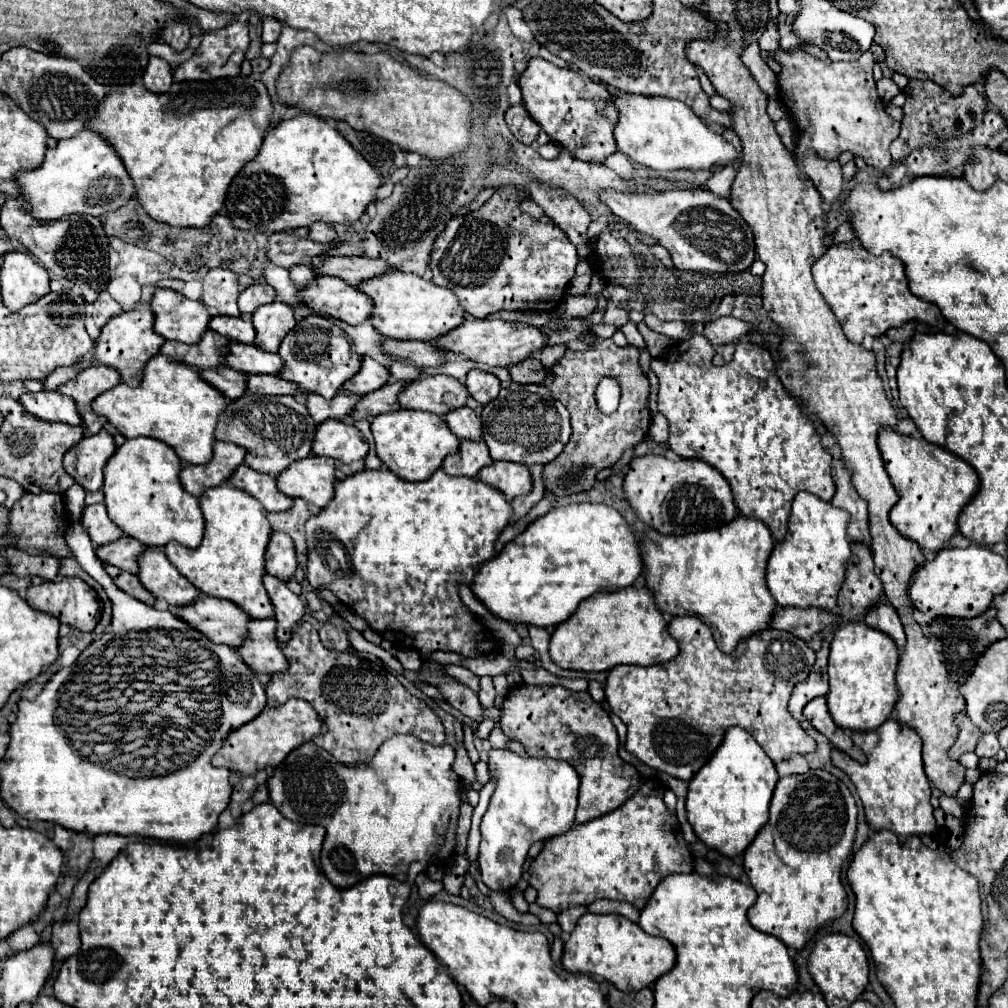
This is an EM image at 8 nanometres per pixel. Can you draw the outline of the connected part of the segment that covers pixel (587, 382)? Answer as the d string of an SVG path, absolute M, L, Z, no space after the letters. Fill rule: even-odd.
M598 338L596 346L588 352L564 352L560 360L552 368L548 368L544 386L560 400L570 416L572 416L572 440L568 448L552 462L544 466L542 482L548 492L554 496L578 494L580 490L590 490L596 482L596 474L602 468L610 468L622 456L626 448L634 448L642 442L650 428L650 410L648 410L648 378L640 368L640 350L635 346L618 348L612 340ZM608 376L614 378L620 388L620 406L614 414L602 414L596 408L596 386L598 382Z

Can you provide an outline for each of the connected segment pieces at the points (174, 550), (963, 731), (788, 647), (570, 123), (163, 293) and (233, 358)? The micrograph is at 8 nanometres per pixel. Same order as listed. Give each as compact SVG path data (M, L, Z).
M228 484L216 486L216 488L208 488L200 498L200 508L204 512L204 520L206 520L206 532L204 532L204 540L198 548L190 550L178 542L168 542L166 544L166 556L168 560L178 568L178 572L192 584L196 586L202 594L214 596L214 598L224 598L234 602L238 608L242 608L244 612L248 612L250 618L272 618L274 610L272 610L272 602L268 600L268 594L262 586L262 576L264 576L264 552L266 552L266 544L270 540L272 528L266 520L266 512L260 508L260 502L252 496L248 496L246 492L238 490L238 488L230 488Z
M960 714L956 718L956 722L960 724L960 736L958 736L956 744L950 748L950 752L952 752L952 756L960 758L964 752L974 752L978 740L982 736L982 732L970 722L970 718L966 714Z
M678 616L668 622L668 632L674 632L674 638L680 646L680 654L658 666L616 666L610 670L604 694L616 716L626 724L628 738L626 750L632 752L638 760L666 772L678 780L690 782L690 778L712 758L716 748L722 742L722 736L728 728L740 726L748 730L756 742L764 748L772 762L782 762L792 754L810 754L816 750L816 742L800 728L800 724L788 712L788 700L798 682L804 682L814 666L814 652L808 644L794 634L776 632L776 656L772 652L774 644L766 642L760 634L742 638L732 654L718 650L712 632L702 624L702 620L692 616Z
M532 58L528 62L528 68L518 78L518 86L522 90L522 104L530 118L542 126L552 142L568 148L572 156L586 162L604 162L616 152L612 130L618 114L606 86L568 68L558 68L544 58Z
M164 288L154 290L150 308L154 312L154 330L166 340L178 340L182 344L196 344L212 318L204 304Z
M230 342L226 354L226 366L244 372L244 374L278 374L282 368L282 360L278 354L264 352L254 344Z

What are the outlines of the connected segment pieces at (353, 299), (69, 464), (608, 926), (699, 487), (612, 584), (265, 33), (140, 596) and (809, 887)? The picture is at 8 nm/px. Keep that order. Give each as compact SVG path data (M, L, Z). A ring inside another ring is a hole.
M318 276L304 288L300 288L300 300L316 314L342 320L350 326L370 320L372 300L350 284L342 284L330 276Z
M102 428L98 434L84 436L64 454L64 470L84 488L96 492L102 488L102 468L116 452L112 436Z
M584 914L564 942L562 966L568 972L602 976L620 990L642 990L670 972L676 962L672 944L646 934L636 922L618 914Z
M662 454L634 456L624 476L624 494L642 522L662 534L690 534L718 528L738 516L732 490L724 476L702 460L686 460Z
M568 504L536 518L474 576L474 596L500 620L538 628L568 620L578 604L598 592L622 590L642 574L632 530L606 504Z
M264 18L264 28L262 28L262 40L264 42L278 42L278 36L282 32L282 24L274 18Z
M122 572L120 576L116 576L114 578L114 584L120 588L120 590L124 590L126 594L130 594L132 598L136 598L136 600L140 600L140 602L144 602L144 604L148 604L148 606L152 606L154 604L154 596L140 584L140 580L138 580L138 576L136 574L128 574L128 572Z
M810 770L800 776L786 776L778 780L770 804L770 820L744 854L744 870L758 892L758 900L748 910L748 920L756 930L776 936L790 948L802 950L824 922L836 920L846 912L848 898L840 882L840 870L852 852L856 812L856 802L850 790L830 772Z

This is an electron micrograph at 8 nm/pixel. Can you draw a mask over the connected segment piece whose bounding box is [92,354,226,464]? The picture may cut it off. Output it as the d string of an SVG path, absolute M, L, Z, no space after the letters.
M156 354L148 360L140 386L130 388L128 384L120 382L92 402L92 410L98 416L104 416L112 426L116 426L116 430L124 438L156 438L174 448L176 456L184 464L210 462L214 428L224 408L226 398L216 388L200 380L194 368L182 362L174 362L162 354Z

